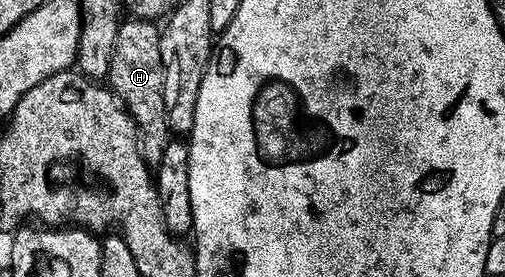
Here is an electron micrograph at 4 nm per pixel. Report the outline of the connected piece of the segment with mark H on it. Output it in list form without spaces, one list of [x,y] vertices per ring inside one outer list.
[[[126,18],[120,24],[118,36],[111,54],[108,86],[125,104],[129,116],[137,123],[141,155],[145,162],[156,165],[163,157],[171,132],[167,125],[167,113],[163,109],[163,57],[161,56],[161,27],[147,19]]]

